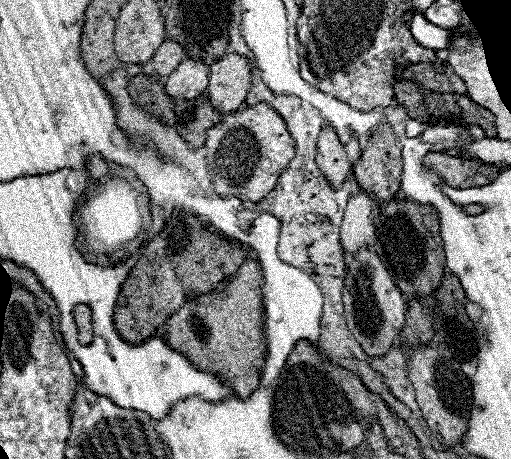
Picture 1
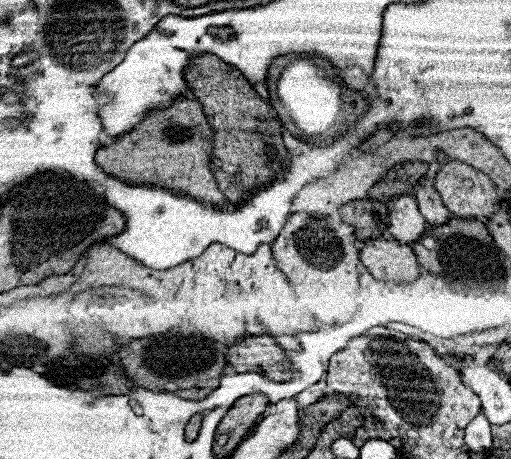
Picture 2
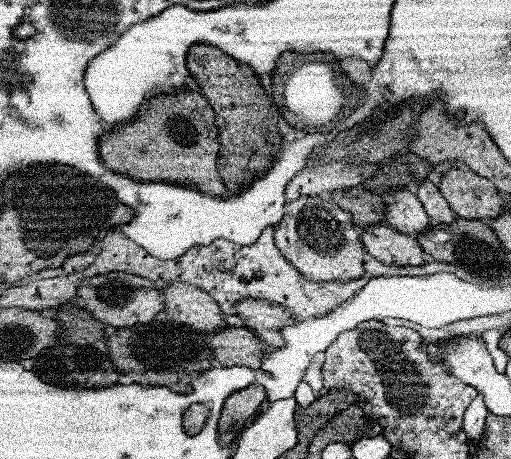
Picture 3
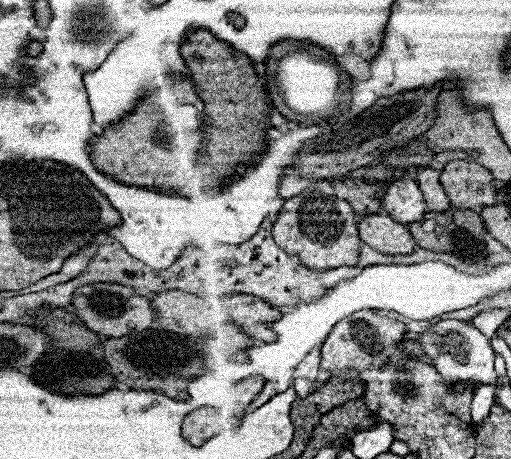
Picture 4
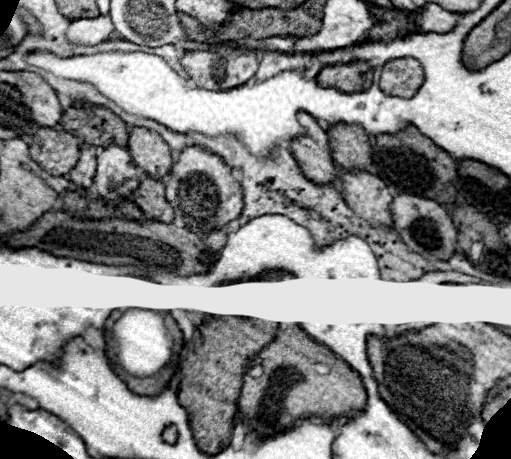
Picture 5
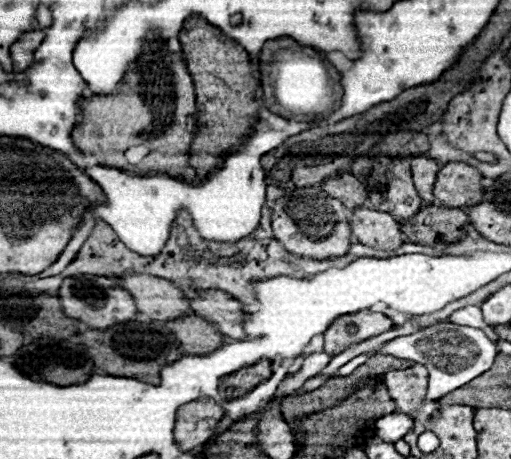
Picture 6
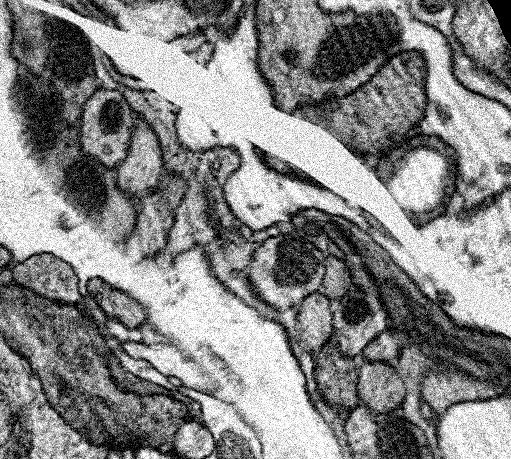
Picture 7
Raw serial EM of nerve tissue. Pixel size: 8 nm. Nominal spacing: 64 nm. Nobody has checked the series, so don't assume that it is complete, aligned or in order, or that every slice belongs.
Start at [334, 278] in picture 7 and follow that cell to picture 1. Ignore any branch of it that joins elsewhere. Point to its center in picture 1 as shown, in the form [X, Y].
[193, 116]

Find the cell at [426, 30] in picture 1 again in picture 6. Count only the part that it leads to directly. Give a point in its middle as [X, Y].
[393, 428]

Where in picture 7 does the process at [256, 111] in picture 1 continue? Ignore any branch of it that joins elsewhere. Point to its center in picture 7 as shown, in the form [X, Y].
[289, 271]

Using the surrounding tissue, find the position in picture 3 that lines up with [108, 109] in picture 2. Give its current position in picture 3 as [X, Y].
[111, 101]

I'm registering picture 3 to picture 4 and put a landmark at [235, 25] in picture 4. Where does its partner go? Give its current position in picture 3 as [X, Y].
[237, 32]

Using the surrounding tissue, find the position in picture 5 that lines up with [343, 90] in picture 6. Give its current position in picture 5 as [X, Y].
[110, 322]

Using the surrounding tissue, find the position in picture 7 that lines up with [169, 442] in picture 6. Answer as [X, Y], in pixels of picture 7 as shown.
[17, 262]

